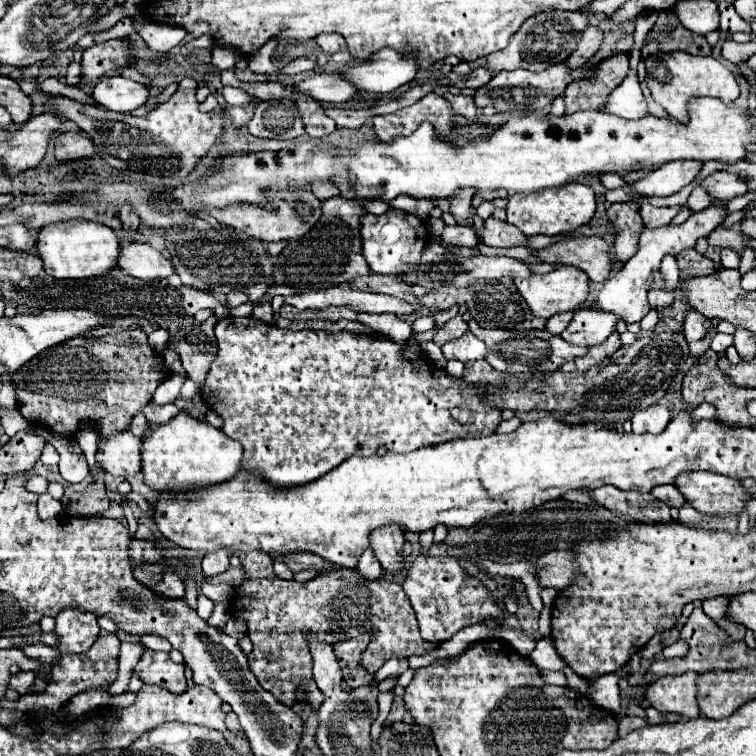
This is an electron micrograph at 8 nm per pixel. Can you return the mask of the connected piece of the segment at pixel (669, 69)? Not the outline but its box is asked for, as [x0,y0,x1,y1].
[646,50,740,122]

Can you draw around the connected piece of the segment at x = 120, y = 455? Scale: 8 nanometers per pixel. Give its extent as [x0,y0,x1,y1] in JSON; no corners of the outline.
[98,430,140,476]

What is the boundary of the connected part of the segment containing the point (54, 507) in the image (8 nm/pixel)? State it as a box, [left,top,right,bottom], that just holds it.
[38,496,62,518]

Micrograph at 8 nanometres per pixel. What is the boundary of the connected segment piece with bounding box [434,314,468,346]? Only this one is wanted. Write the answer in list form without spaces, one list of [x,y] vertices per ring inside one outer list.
[[[458,314],[458,316],[454,316],[452,320],[448,320],[448,322],[434,334],[434,344],[436,344],[436,346],[442,346],[442,344],[446,344],[448,340],[454,340],[454,338],[462,336],[466,330],[468,330],[468,326],[466,326],[464,318]]]

